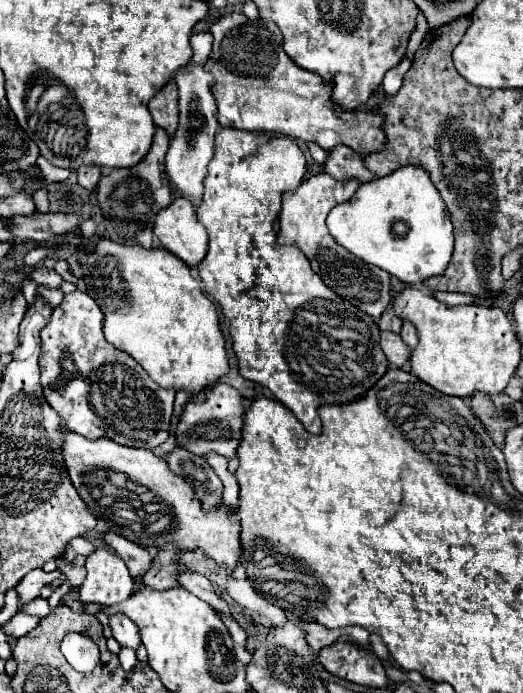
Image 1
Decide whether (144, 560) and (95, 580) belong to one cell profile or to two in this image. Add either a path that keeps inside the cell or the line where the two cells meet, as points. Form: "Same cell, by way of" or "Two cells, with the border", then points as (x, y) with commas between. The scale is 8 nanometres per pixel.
Two cells, with the border (103, 545), (109, 547), (117, 556), (120, 556), (125, 561), (125, 564), (129, 567), (129, 572), (134, 576), (135, 580)

